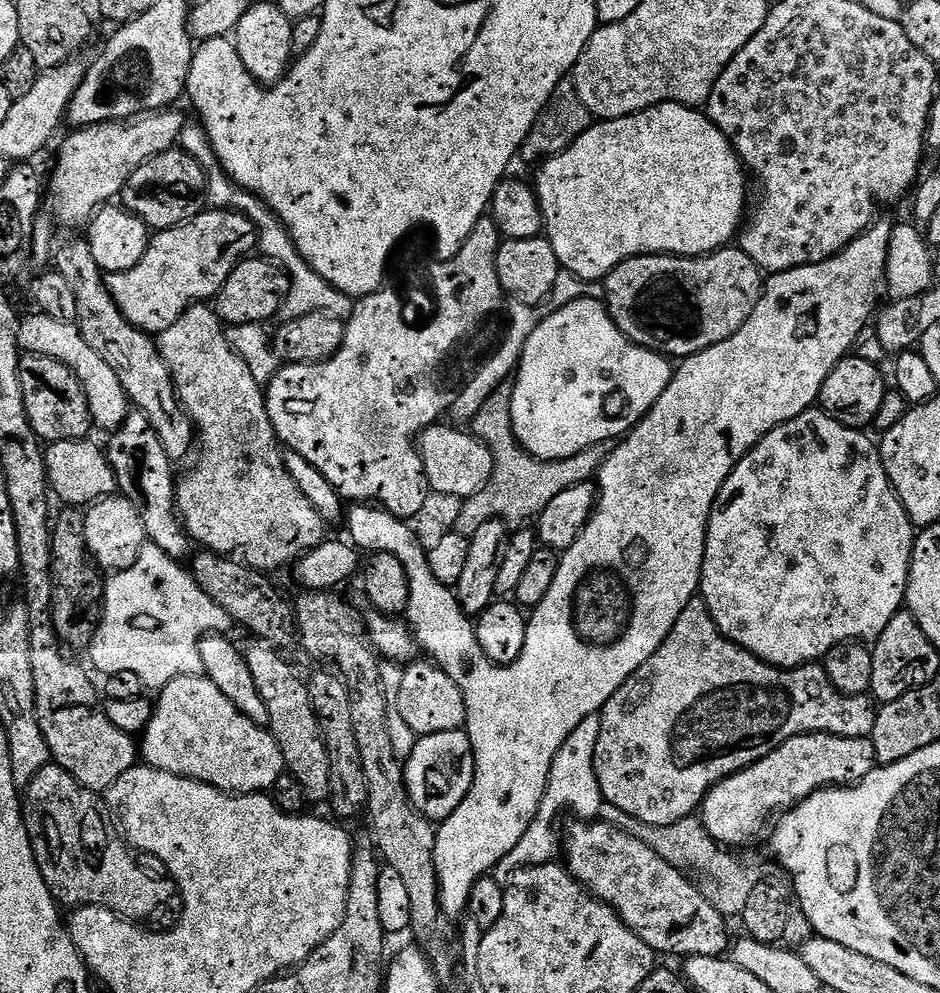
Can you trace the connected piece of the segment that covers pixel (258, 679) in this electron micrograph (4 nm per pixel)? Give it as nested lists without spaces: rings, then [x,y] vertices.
[[[256,638],[251,642],[253,644],[249,648],[243,649],[244,661],[250,666],[250,674],[254,674],[254,684],[262,694],[262,702],[268,715],[266,727],[282,750],[287,775],[294,777],[298,786],[302,786],[305,801],[327,801],[332,795],[330,758],[326,754],[326,742],[320,732],[314,706],[310,702],[305,677],[300,677],[267,640]]]

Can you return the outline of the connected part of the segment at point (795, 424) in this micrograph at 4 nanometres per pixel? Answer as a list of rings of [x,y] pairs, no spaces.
[[[822,410],[798,414],[798,418],[770,430],[770,434],[762,437],[751,452],[743,456],[735,470],[726,478],[712,507],[704,543],[699,595],[706,602],[721,636],[728,637],[739,648],[745,648],[750,654],[775,668],[799,668],[801,664],[823,661],[828,651],[839,644],[875,641],[882,630],[886,630],[890,618],[894,618],[894,614],[905,607],[904,595],[908,589],[914,525],[892,488],[877,441],[871,440],[868,434],[858,428],[842,426],[842,422],[827,416]]]

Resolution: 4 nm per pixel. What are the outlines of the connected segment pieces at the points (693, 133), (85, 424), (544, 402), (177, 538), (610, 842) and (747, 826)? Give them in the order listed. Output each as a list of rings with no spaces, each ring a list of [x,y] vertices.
[[[659,104],[653,108],[642,110],[633,116],[618,118],[617,120],[601,120],[593,123],[592,127],[586,130],[586,134],[582,134],[577,138],[566,151],[557,156],[551,156],[548,160],[543,161],[543,163],[539,165],[539,168],[540,173],[537,174],[536,180],[534,179],[534,187],[536,189],[536,197],[540,203],[540,209],[544,215],[544,232],[546,233],[546,238],[550,242],[550,246],[554,246],[554,254],[558,254],[558,262],[560,263],[561,269],[565,272],[572,272],[579,280],[585,282],[591,282],[591,280],[596,280],[596,282],[603,281],[604,277],[609,276],[619,264],[635,256],[683,256],[685,258],[706,256],[710,252],[718,251],[719,248],[729,247],[729,245],[737,239],[738,233],[741,231],[742,225],[746,220],[746,212],[744,216],[744,203],[748,200],[748,180],[750,184],[749,173],[746,171],[743,162],[740,161],[740,156],[734,150],[734,146],[726,138],[726,134],[722,134],[722,130],[718,130],[718,126],[714,126],[712,119],[696,106],[689,106],[686,104]]]
[[[29,352],[20,357],[20,381],[26,414],[34,434],[42,442],[82,440],[93,431],[92,411],[78,378],[62,362]]]
[[[591,298],[572,300],[564,308],[556,308],[552,310],[552,313],[549,311],[545,315],[544,321],[534,330],[534,334],[530,334],[524,347],[524,353],[520,355],[520,366],[512,384],[514,434],[518,438],[520,447],[525,448],[531,456],[536,456],[540,460],[565,460],[580,452],[585,452],[587,448],[603,445],[603,440],[619,441],[639,424],[641,418],[652,409],[654,402],[658,402],[658,398],[662,398],[662,390],[666,390],[666,386],[672,381],[673,361],[658,352],[651,352],[649,348],[643,348],[641,344],[635,344],[629,336],[622,334],[622,330],[613,322],[607,307],[599,299],[596,300],[591,300]]]
[[[139,410],[129,411],[121,428],[107,437],[106,451],[108,461],[116,475],[116,487],[119,495],[124,496],[142,514],[142,526],[146,526],[147,543],[162,550],[170,559],[183,561],[189,555],[190,537],[184,528],[184,521],[176,511],[177,473],[172,473],[174,461],[166,454],[150,418]]]
[[[572,822],[566,828],[566,839],[562,844],[562,852],[566,859],[566,867],[578,883],[584,889],[592,893],[597,900],[610,906],[618,914],[625,926],[646,946],[650,946],[657,954],[665,952],[668,956],[718,956],[723,957],[729,951],[730,939],[728,940],[729,921],[722,913],[709,902],[707,895],[700,892],[687,880],[679,868],[675,868],[666,858],[662,858],[650,845],[641,840],[639,835],[623,832],[612,824],[600,824],[601,822]]]
[[[807,732],[790,738],[782,746],[778,746],[778,750],[774,750],[757,764],[752,764],[749,768],[742,769],[741,772],[735,772],[733,776],[728,776],[722,782],[714,785],[708,791],[708,797],[704,799],[702,819],[710,838],[714,838],[717,844],[721,846],[748,844],[763,834],[768,819],[770,819],[770,824],[777,814],[783,813],[789,808],[795,808],[808,796],[814,795],[822,788],[857,784],[862,778],[866,778],[866,774],[870,774],[875,767],[877,767],[876,755],[869,737],[846,738],[829,732]]]

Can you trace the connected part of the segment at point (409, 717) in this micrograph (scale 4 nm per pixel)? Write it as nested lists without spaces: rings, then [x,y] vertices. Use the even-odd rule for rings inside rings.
[[[412,662],[403,669],[404,677],[400,680],[400,689],[394,696],[394,711],[414,730],[417,738],[429,736],[430,734],[446,734],[447,732],[458,732],[466,724],[466,702],[462,690],[446,674],[442,668],[434,662],[420,664]]]

